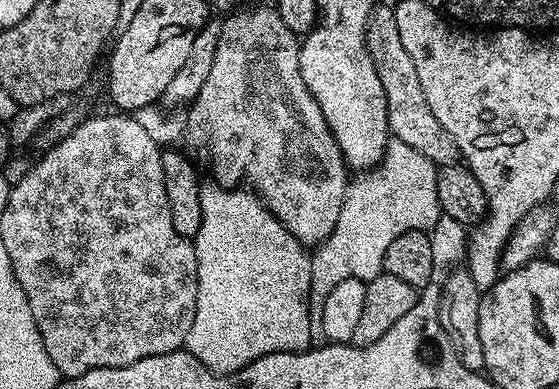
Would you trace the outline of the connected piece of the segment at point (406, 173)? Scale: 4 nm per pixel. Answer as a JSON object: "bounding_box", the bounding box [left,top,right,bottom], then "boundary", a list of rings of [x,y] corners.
{"bounding_box":[309,138,441,345],"boundary":[[[392,138],[379,164],[358,175],[361,176],[352,178],[347,184],[345,201],[341,205],[341,214],[337,216],[337,225],[333,225],[333,233],[316,246],[311,255],[309,333],[315,345],[327,343],[321,313],[333,287],[349,278],[370,281],[384,274],[385,249],[389,249],[401,233],[430,232],[441,217],[437,201],[438,170],[429,157],[417,153],[417,149],[405,145],[405,141]]]}

